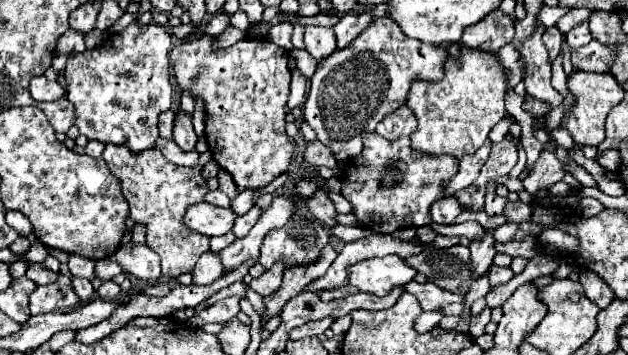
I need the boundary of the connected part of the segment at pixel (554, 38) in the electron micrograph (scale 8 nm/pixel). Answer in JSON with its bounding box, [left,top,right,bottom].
[544,27,562,61]

